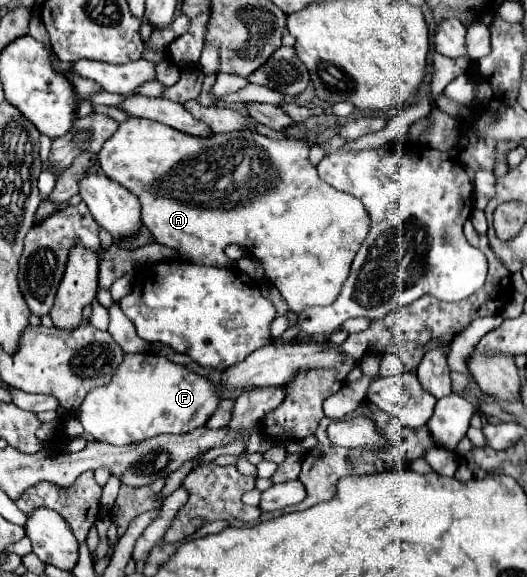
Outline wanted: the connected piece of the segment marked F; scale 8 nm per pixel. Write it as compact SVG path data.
M126 353L122 363L116 367L110 383L102 387L94 387L78 407L78 421L84 431L92 435L96 441L106 441L112 445L128 445L140 439L148 439L160 433L190 433L214 415L222 401L220 389L208 377L196 375L188 367L180 363L172 363L166 357L154 353Z

